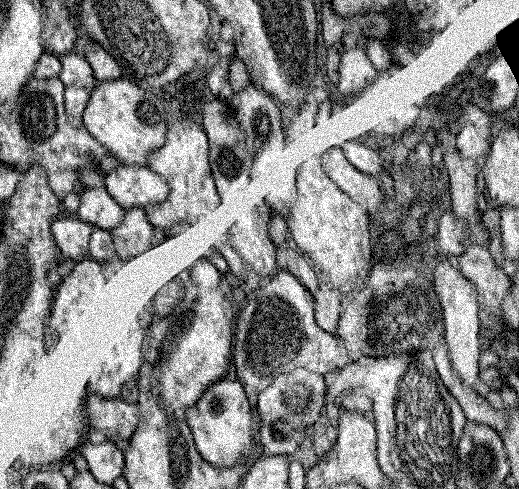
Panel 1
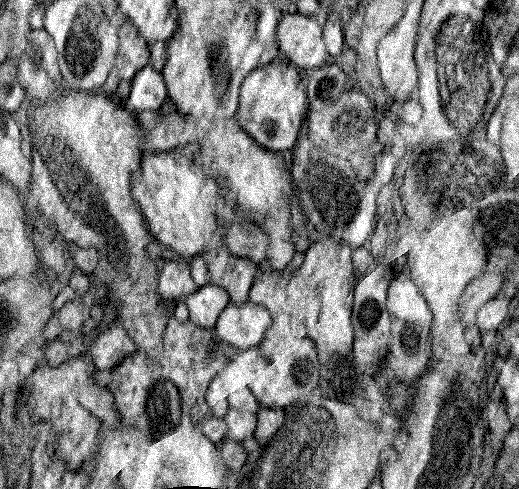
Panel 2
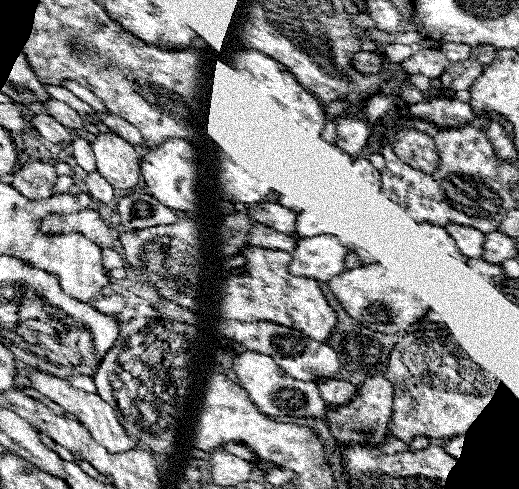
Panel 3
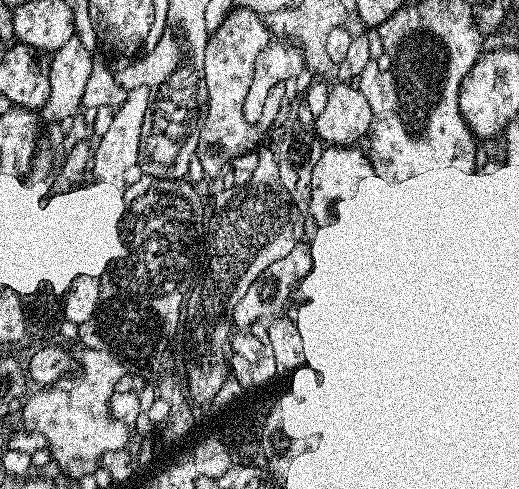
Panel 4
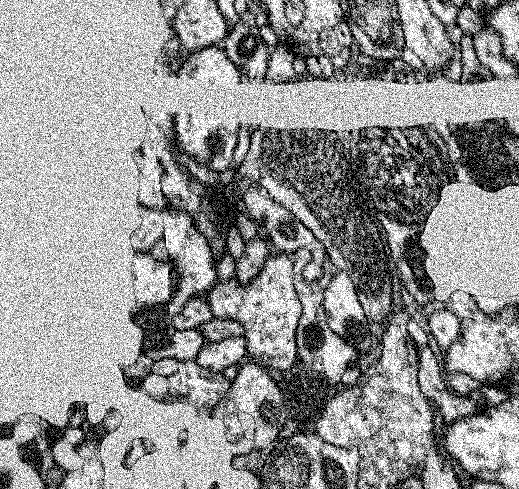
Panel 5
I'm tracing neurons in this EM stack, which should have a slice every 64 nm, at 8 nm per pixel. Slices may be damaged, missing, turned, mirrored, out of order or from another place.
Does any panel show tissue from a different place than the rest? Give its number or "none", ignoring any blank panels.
none

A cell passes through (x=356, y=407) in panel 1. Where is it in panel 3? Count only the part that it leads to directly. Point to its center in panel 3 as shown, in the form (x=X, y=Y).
(x=112, y=305)

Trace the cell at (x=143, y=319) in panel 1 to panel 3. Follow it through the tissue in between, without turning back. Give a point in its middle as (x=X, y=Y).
(x=270, y=214)

